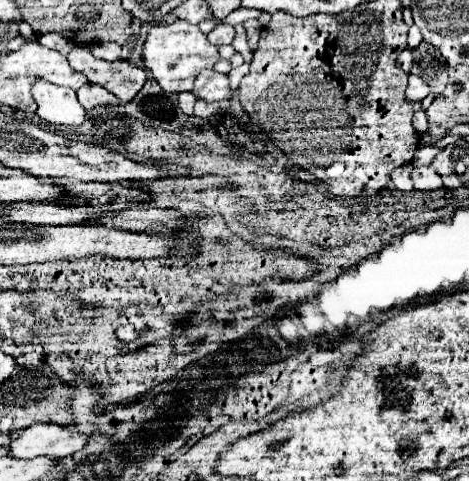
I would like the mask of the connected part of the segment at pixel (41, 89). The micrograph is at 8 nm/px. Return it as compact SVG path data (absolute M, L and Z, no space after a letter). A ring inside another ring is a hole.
M37 81L33 85L33 97L39 105L37 115L47 123L79 127L85 121L85 109L77 101L77 93L73 89Z

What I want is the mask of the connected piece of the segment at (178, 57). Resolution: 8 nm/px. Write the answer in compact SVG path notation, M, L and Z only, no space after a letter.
M177 19L171 25L155 25L149 31L149 37L143 45L145 67L155 75L155 81L169 93L191 91L197 75L203 69L213 69L219 61L219 51L207 41L207 35L199 31L197 25L191 25L183 19Z

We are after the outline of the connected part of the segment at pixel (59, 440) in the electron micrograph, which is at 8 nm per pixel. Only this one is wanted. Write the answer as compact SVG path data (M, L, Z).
M31 423L27 429L17 431L9 443L9 455L17 459L33 457L67 457L87 443L87 435L61 427L55 423Z

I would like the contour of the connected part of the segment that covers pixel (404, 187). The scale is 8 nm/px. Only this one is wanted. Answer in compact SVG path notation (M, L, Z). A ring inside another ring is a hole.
M393 173L391 175L391 183L395 189L400 191L411 191L413 189L413 182L409 176Z

